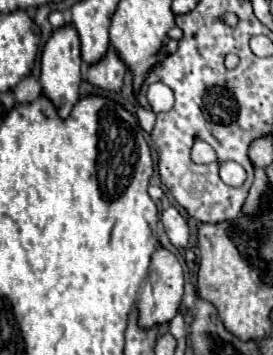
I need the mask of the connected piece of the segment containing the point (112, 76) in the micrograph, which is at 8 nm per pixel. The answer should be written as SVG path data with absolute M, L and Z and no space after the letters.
M110 48L98 64L88 68L88 82L108 92L120 92L124 84L124 74L124 64L120 62L120 58L116 58L116 52Z

